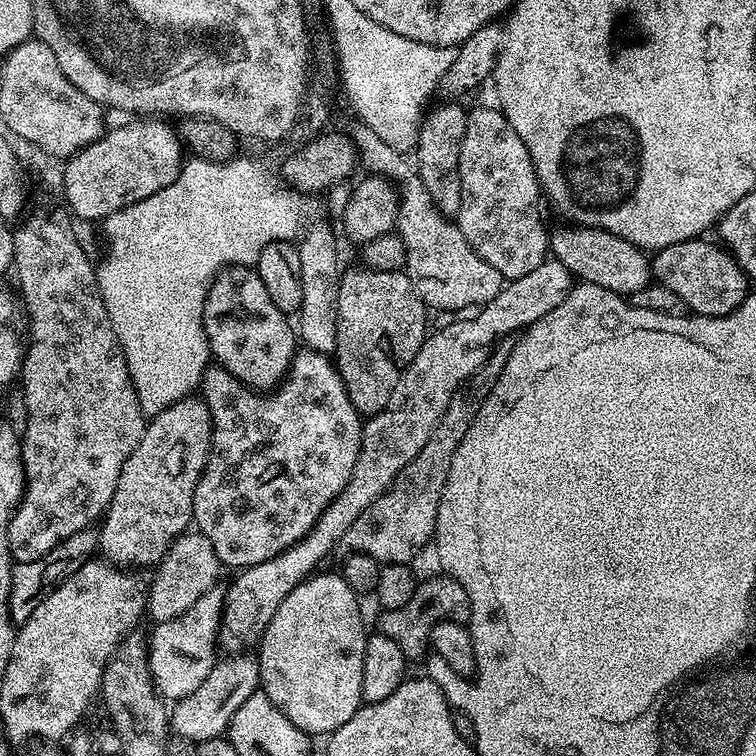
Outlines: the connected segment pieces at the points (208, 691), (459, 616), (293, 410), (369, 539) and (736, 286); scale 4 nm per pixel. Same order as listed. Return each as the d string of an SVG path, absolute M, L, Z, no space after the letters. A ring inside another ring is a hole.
M232 654L221 662L216 662L205 681L198 686L198 690L194 690L188 697L182 697L175 701L170 708L170 728L177 736L185 736L187 740L201 741L209 740L215 736L224 736L228 731L228 723L232 720L232 715L238 710L238 706L242 706L242 702L246 702L246 698L250 698L250 694L254 694L260 688L260 662L255 655L252 654Z
M447 574L439 575L432 576L429 580L421 579L417 583L410 602L406 602L406 606L398 606L398 610L384 610L379 613L381 615L379 635L398 642L402 654L412 662L416 662L420 655L423 657L429 651L431 631L434 630L437 622L457 620L460 624L468 624L472 620L470 598L462 582L458 582L453 576Z
M311 350L297 351L288 372L271 394L261 394L259 391L245 386L241 380L234 378L234 374L230 374L225 368L219 366L209 367L208 371L204 373L198 392L210 410L212 448L208 451L204 473L201 474L198 486L194 490L192 518L195 527L208 539L210 546L214 546L214 554L220 559L221 565L225 569L243 570L254 566L258 562L266 562L270 558L282 554L292 544L298 543L316 525L318 518L326 510L326 506L330 506L330 502L334 502L338 498L338 494L346 486L348 476L354 474L354 462L358 462L362 417L350 402L350 398L346 394L346 386L342 382L335 363L325 353Z
M497 343L496 347L492 349L491 354L488 355L488 360L480 368L480 371L477 372L471 380L462 382L462 386L458 386L458 390L454 390L454 394L450 398L450 402L446 406L442 418L434 426L432 436L426 442L426 446L422 446L422 450L418 450L415 458L394 478L392 485L390 485L374 503L366 506L366 510L362 510L362 514L358 514L358 518L354 518L354 526L350 526L350 528L346 530L342 544L343 547L346 546L345 549L347 549L348 552L370 554L370 558L380 561L381 565L411 565L413 563L412 559L414 559L427 544L429 547L430 541L436 534L438 504L442 498L442 490L446 486L446 474L450 470L450 458L454 458L454 450L458 450L462 438L466 438L466 430L470 430L472 420L478 414L478 410L482 406L484 399L490 394L494 382L502 374L502 370L506 366L508 356L511 352L511 343Z
M708 238L683 240L659 249L651 257L650 272L655 283L674 290L686 308L697 316L725 316L750 295L748 276L736 264L732 253L719 243L711 244Z

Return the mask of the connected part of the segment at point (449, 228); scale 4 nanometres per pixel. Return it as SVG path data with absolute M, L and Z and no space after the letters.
M407 155L402 158L402 174L395 178L402 180L402 190L398 193L402 210L398 210L394 232L406 246L403 271L407 272L420 299L429 309L441 308L447 314L471 303L485 305L491 302L504 289L504 276L472 249L460 233L459 224L438 211L430 194L426 194L420 173L410 166Z

